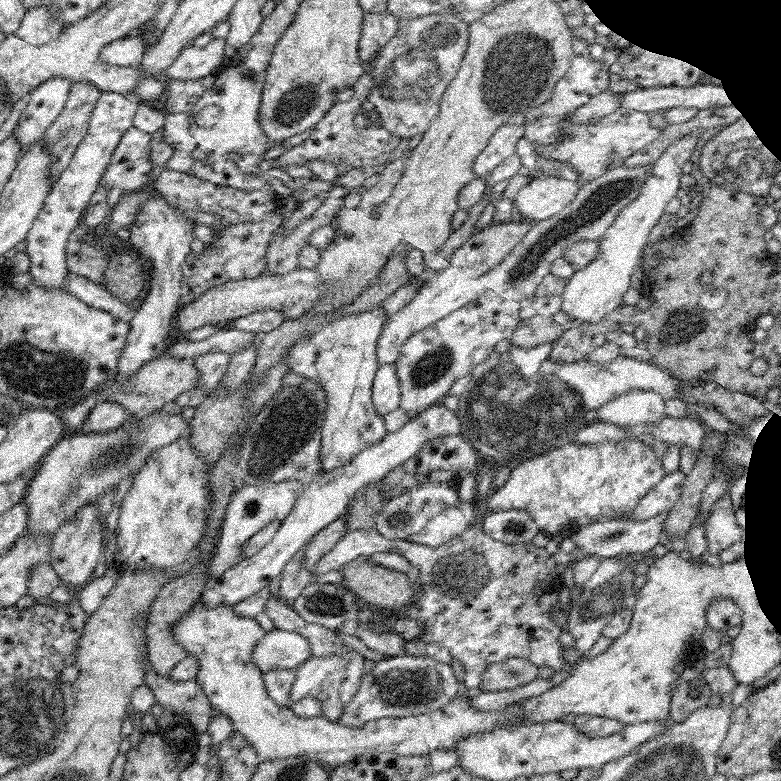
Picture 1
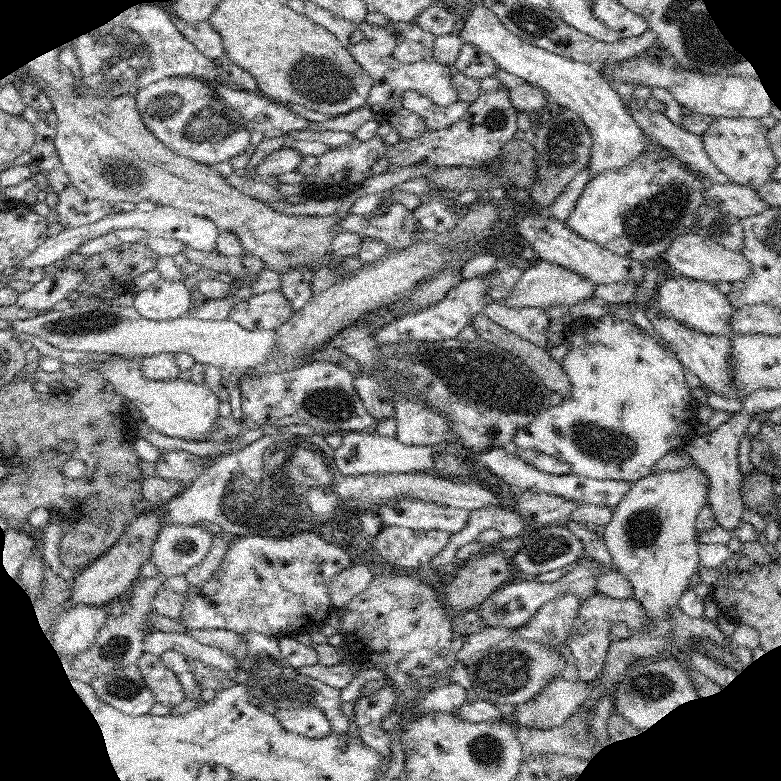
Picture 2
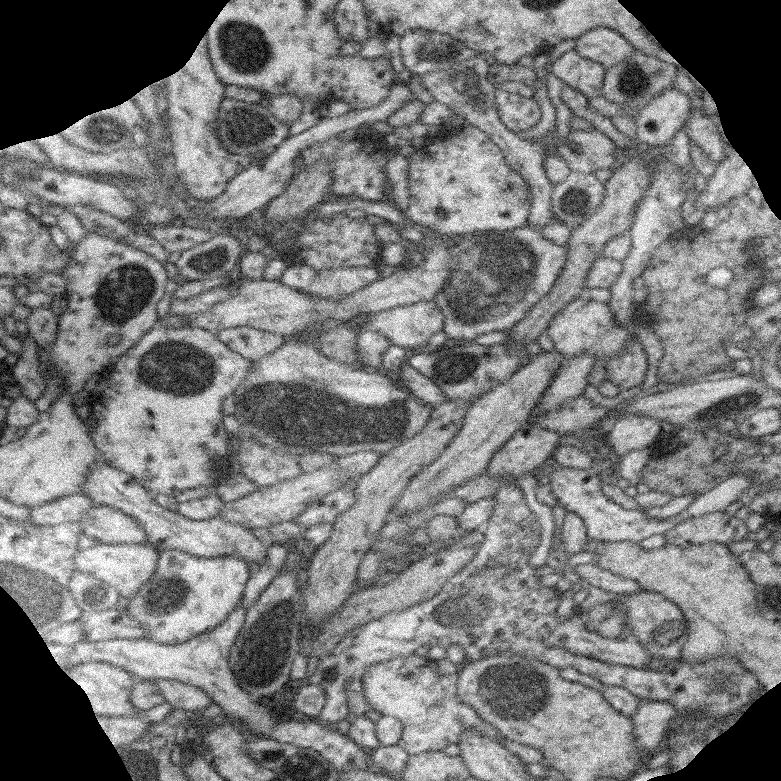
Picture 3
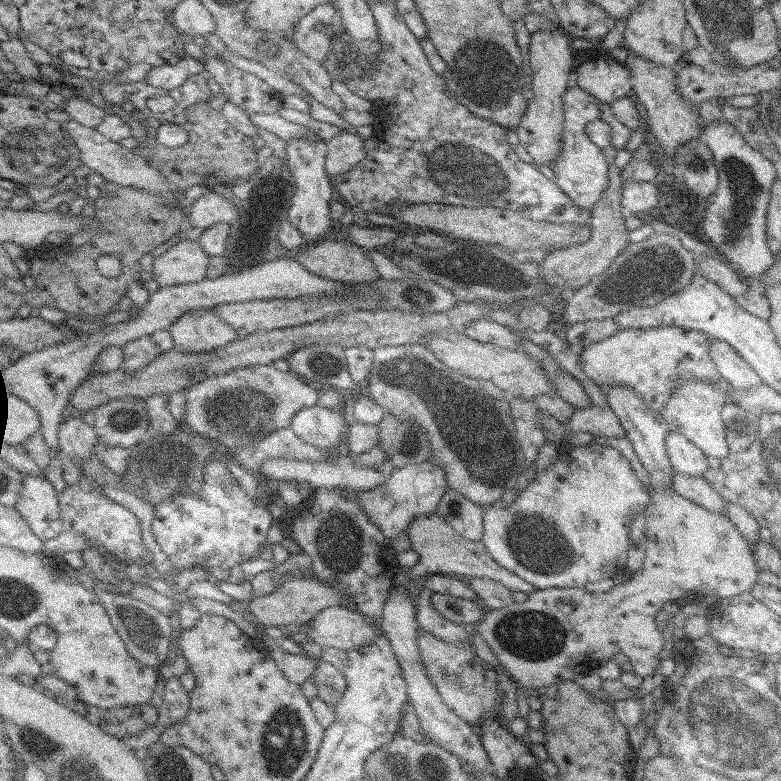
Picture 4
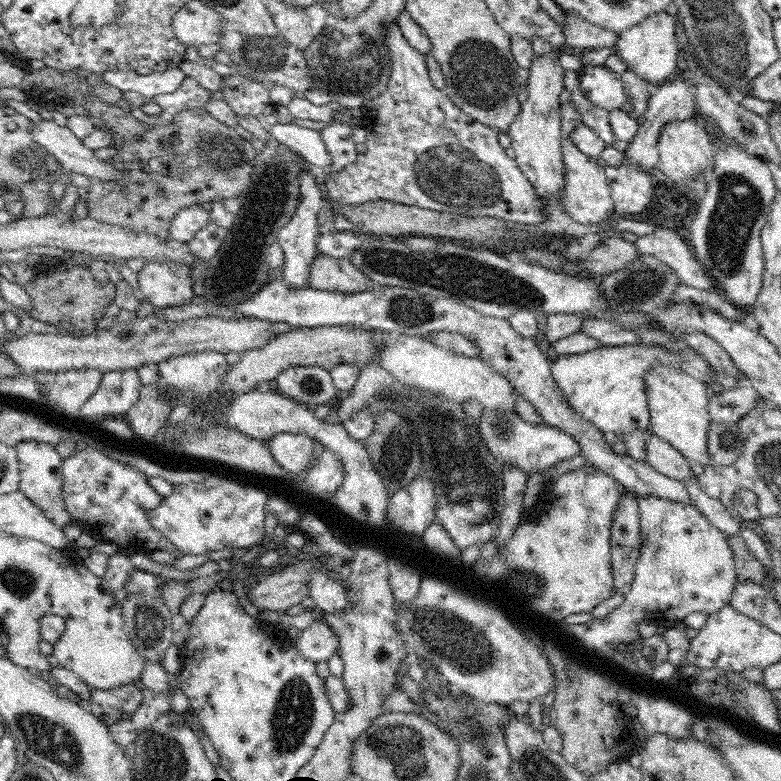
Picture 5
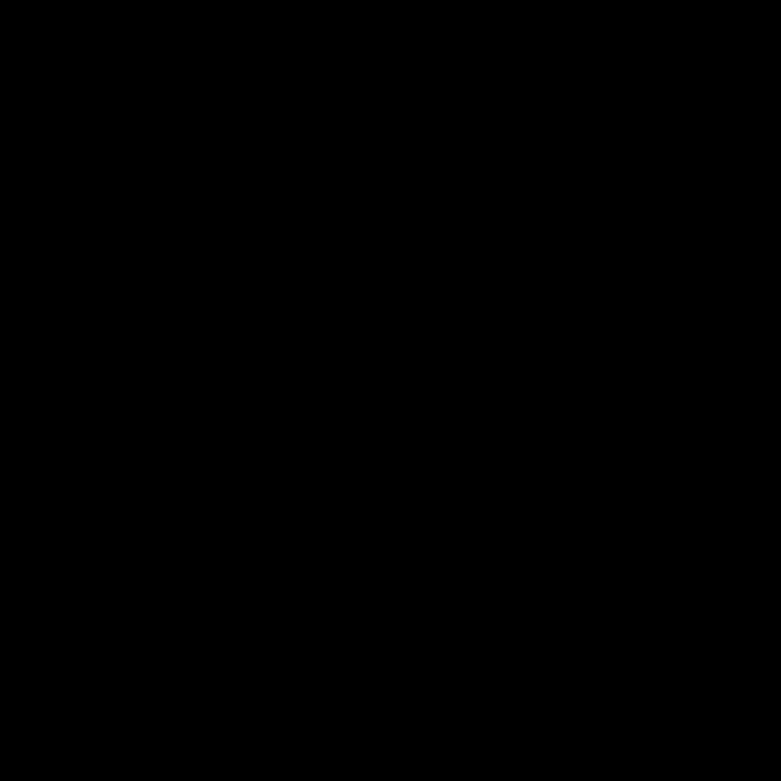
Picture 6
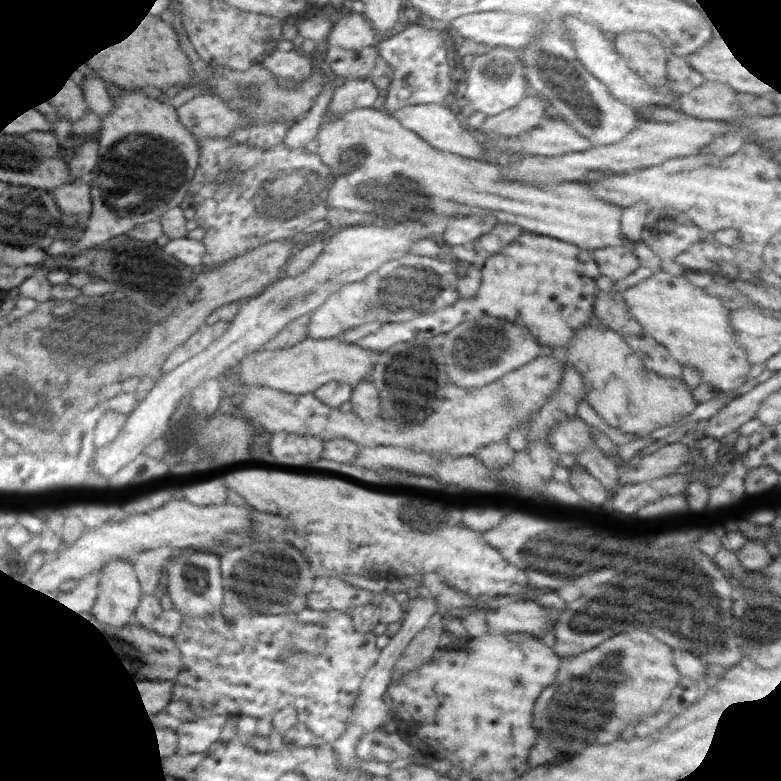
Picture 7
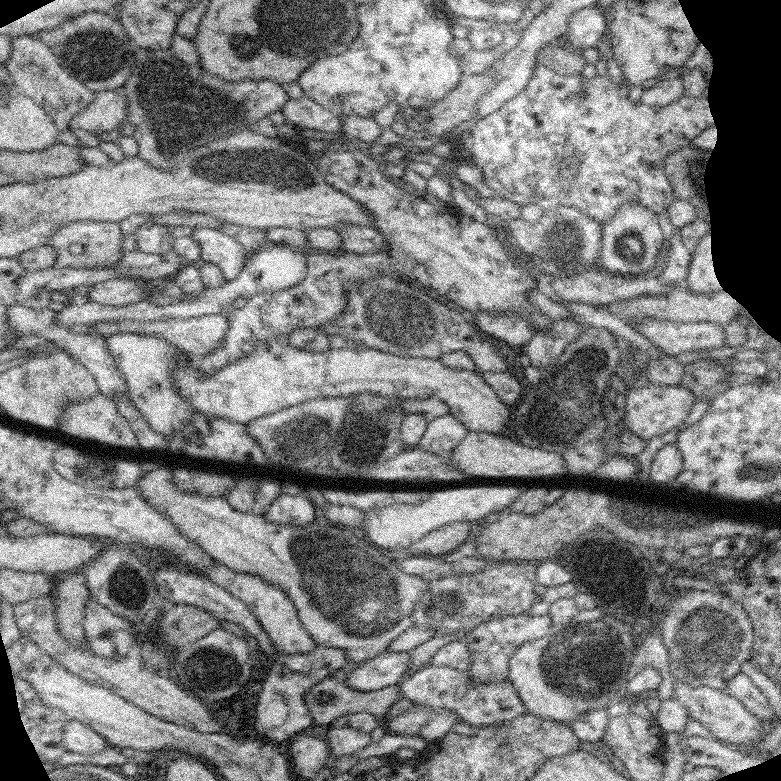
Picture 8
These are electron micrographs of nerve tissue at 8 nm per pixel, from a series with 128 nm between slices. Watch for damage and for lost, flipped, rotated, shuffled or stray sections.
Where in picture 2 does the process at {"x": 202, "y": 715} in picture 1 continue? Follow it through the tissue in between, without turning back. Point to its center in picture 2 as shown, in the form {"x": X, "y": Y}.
{"x": 715, "y": 453}

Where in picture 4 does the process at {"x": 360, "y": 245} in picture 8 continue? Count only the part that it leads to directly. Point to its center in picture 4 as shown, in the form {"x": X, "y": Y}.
{"x": 448, "y": 731}

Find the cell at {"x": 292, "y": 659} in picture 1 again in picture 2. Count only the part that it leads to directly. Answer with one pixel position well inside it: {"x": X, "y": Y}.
{"x": 512, "y": 606}

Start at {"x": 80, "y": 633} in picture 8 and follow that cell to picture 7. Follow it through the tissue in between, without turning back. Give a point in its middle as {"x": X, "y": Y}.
{"x": 644, "y": 53}

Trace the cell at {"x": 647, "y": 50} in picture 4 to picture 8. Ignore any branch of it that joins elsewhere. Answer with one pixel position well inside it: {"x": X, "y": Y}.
{"x": 309, "y": 756}

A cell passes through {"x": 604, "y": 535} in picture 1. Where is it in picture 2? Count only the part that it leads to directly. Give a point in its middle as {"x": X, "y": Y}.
{"x": 158, "y": 643}

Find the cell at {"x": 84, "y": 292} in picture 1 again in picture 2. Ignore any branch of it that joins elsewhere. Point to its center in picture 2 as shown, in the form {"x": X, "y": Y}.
{"x": 561, "y": 209}

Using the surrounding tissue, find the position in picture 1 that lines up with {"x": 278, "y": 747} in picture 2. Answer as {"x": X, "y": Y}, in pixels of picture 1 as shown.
{"x": 656, "y": 632}

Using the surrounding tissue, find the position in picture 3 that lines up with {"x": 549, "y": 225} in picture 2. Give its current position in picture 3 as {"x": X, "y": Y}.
{"x": 258, "y": 578}

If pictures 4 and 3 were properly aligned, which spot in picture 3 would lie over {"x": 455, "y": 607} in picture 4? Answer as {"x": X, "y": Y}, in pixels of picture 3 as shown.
{"x": 203, "y": 265}

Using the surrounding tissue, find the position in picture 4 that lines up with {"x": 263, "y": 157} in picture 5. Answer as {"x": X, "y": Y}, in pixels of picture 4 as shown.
{"x": 266, "y": 150}

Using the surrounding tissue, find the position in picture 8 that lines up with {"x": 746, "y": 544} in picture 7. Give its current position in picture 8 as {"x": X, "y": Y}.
{"x": 89, "y": 134}

